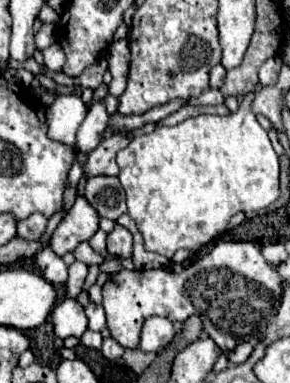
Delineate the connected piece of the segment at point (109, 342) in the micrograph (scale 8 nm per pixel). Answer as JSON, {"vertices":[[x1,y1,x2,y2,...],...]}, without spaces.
{"vertices":[[112,337,104,339,104,345,102,345,102,355,104,355,106,359,110,359,110,361,120,359,124,351,126,351,126,349,124,349,124,347,122,347,116,339,112,339]]}

